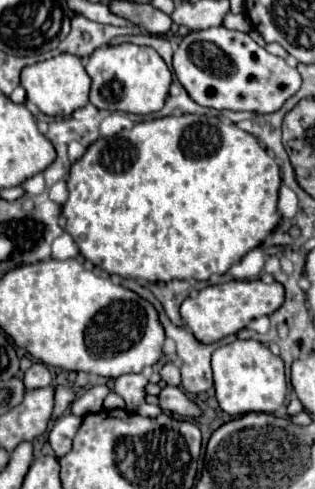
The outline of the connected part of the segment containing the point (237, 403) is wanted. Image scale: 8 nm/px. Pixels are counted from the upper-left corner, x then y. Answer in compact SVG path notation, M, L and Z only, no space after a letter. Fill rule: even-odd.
M233 341L213 353L213 379L219 405L225 413L243 415L249 411L273 413L287 397L287 379L281 357L273 355L259 341Z

